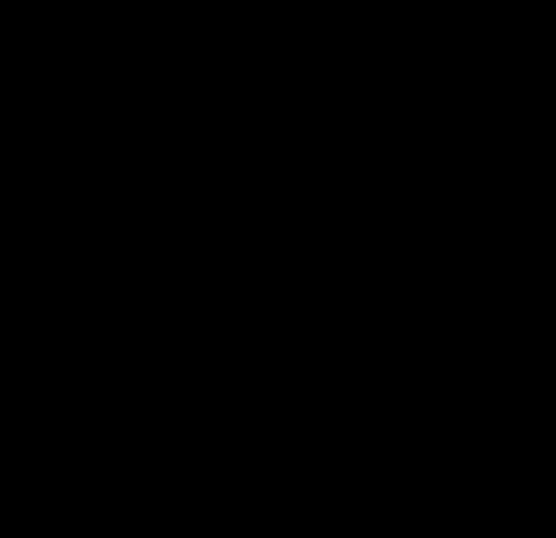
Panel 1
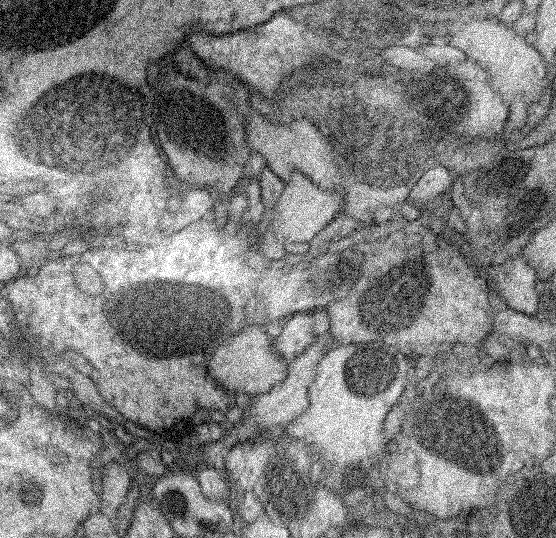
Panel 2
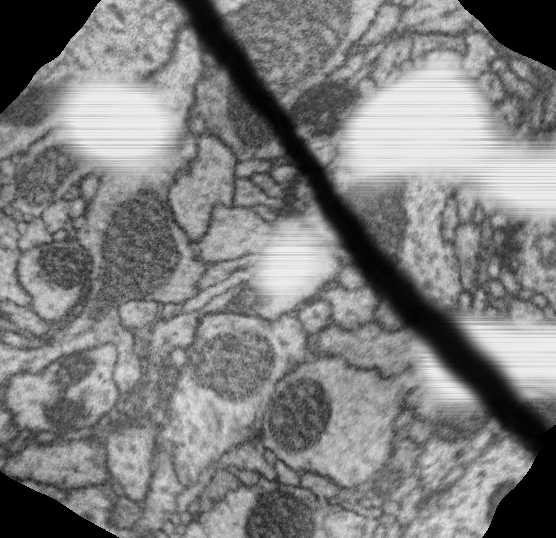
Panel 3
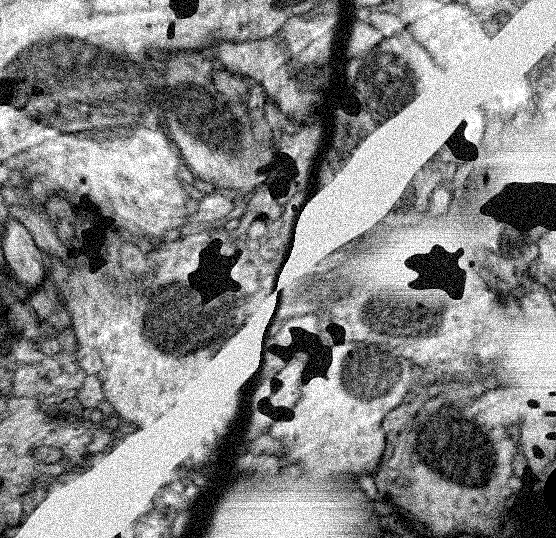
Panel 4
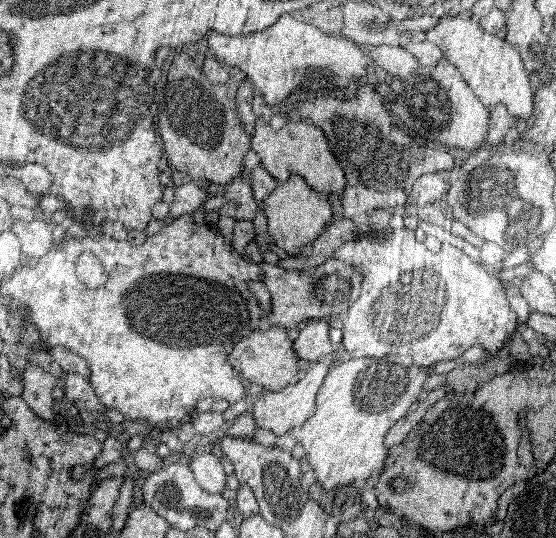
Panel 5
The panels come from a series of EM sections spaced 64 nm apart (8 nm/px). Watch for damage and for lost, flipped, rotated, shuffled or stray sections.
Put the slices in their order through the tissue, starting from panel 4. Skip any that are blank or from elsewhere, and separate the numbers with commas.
4, 5, 2, 3

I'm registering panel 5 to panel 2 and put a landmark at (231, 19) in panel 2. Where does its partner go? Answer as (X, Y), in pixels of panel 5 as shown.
(244, 20)

